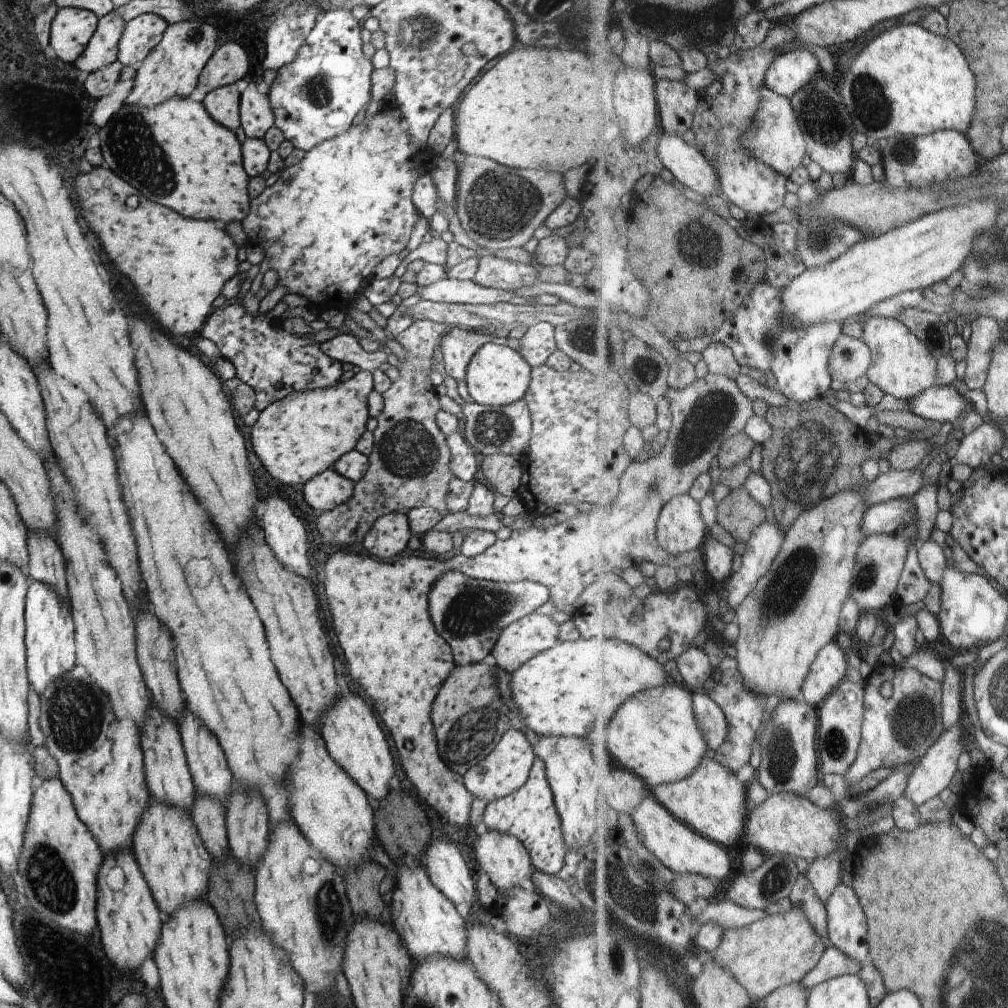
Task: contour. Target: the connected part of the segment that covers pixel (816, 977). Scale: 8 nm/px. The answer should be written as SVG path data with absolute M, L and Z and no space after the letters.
M834 945L830 947L826 956L824 956L820 966L810 972L808 978L803 980L803 982L806 986L810 986L810 989L813 989L819 984L837 977L860 974L864 968L866 968L866 964L858 962L856 958L846 954L842 948Z

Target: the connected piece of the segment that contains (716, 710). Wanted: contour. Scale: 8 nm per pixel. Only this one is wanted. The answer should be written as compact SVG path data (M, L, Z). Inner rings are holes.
M696 692L695 704L702 730L717 752L730 740L731 724L724 707L709 692Z

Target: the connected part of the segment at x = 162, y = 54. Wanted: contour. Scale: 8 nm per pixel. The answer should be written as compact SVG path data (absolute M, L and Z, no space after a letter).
M204 18L193 21L180 21L169 24L164 31L162 40L146 56L142 66L137 68L133 79L134 88L124 104L140 104L146 108L154 108L172 96L188 98L198 84L200 73L210 57L216 52L218 33L214 26L208 24Z

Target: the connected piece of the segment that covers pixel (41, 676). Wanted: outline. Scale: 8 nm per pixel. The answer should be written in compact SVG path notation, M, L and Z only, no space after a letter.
M30 581L25 598L25 647L29 683L39 695L77 664L75 626L69 603L60 598L54 588L38 581Z

